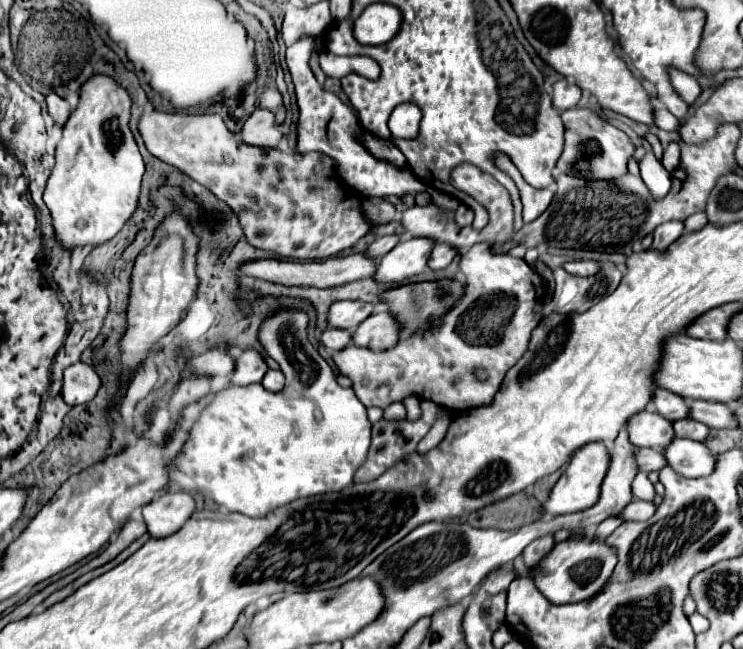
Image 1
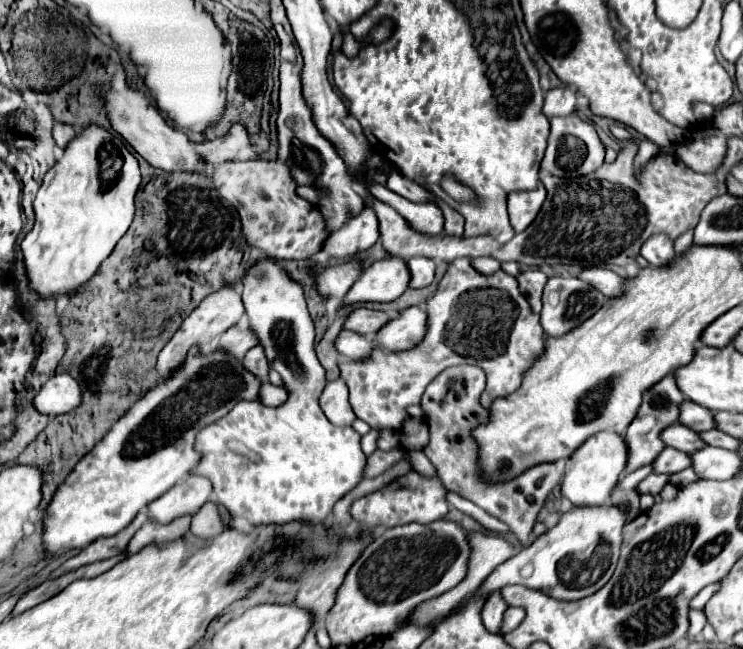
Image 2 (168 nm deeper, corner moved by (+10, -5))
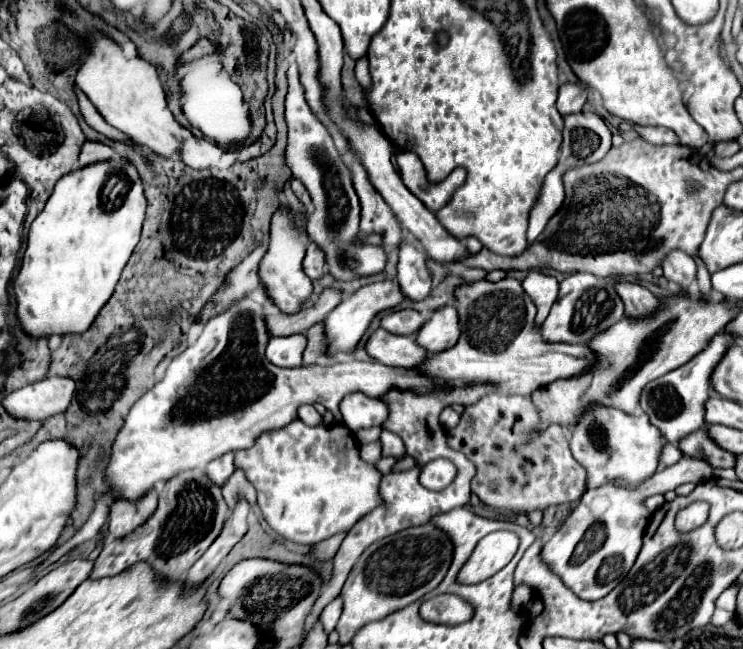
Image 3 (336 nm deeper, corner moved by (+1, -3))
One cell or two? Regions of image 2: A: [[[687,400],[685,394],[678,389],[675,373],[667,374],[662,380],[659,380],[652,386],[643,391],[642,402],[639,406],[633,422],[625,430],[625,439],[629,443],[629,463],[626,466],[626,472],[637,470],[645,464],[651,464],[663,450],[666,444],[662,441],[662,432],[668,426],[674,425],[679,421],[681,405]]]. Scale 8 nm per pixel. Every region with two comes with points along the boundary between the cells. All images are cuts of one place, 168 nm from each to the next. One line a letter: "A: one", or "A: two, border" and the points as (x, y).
A: one

